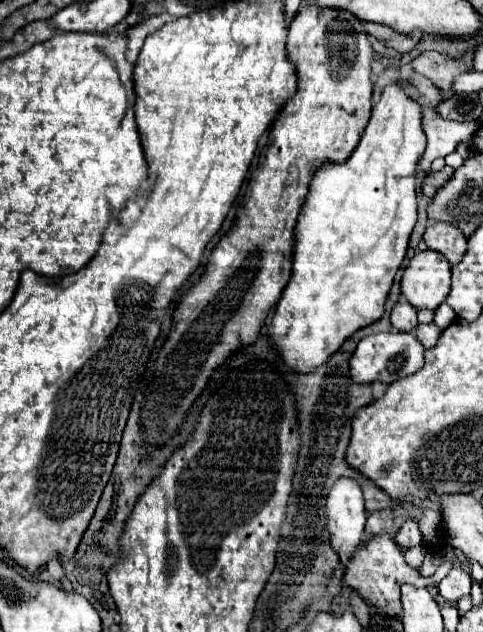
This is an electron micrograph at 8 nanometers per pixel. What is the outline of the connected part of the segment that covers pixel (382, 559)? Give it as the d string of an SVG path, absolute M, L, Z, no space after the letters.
M388 533L374 535L372 541L362 541L356 553L350 557L346 569L344 569L344 585L356 589L366 601L370 601L374 607L388 615L400 615L402 613L402 601L400 601L400 585L410 583L414 587L428 587L430 584L439 583L452 569L450 563L443 561L438 567L435 575L422 577L418 569L410 567L404 559L404 549L398 547L394 537Z

